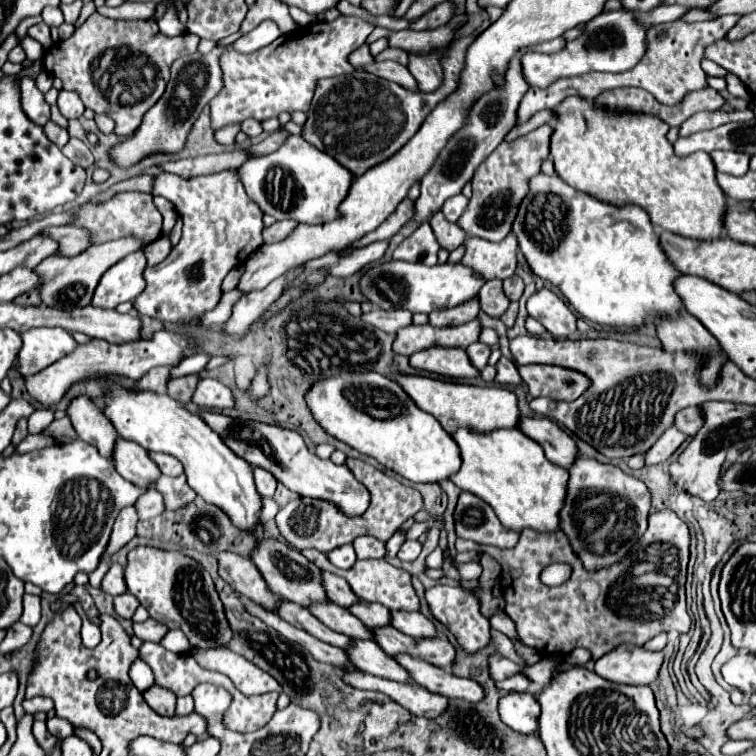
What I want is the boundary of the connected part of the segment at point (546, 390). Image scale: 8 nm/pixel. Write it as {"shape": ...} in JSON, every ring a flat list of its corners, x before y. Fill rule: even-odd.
{"shape":[[529,364,518,367,518,371,522,380,528,384,529,394,536,398,544,396,558,402,576,400,584,390,588,390,590,384,590,380,584,374,562,366]]}

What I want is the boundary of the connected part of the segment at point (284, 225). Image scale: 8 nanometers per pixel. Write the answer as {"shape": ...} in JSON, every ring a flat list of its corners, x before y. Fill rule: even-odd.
{"shape":[[280,220,280,222,274,222,272,226,264,228,262,230,262,238,264,238,264,244,270,244,270,242,280,242,284,240,296,226,298,222,292,222,292,220]]}

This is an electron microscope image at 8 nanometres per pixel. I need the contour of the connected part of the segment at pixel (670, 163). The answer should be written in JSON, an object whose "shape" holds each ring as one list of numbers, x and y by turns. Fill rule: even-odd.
{"shape":[[568,98,556,108,558,122,552,132,550,158,556,166,558,176,576,188,578,192,590,194,592,198,612,206,640,206,648,212,654,226,660,226,672,234,692,240,716,240,724,236,724,208,726,198,720,186,716,186,716,166,710,154,696,152,686,158,674,154,668,142,668,124,648,114,608,114,596,110,590,100]]}

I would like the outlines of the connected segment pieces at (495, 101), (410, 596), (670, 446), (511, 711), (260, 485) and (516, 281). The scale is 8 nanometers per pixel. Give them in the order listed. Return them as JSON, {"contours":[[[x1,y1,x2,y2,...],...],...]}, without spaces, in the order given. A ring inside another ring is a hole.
{"contours":[[[514,58,508,68,508,80,506,80,504,90,492,90,486,96,482,96,480,102,474,104,466,126,450,138,450,142,442,150,440,158,432,166,432,170,420,182,420,196,416,200,416,214,410,218,410,222,430,220,432,214,436,214,442,208,446,198,462,192,462,186,472,178,472,174,480,166,480,162,484,158,488,158,488,154,492,150,496,150,496,146,502,142,504,134,508,134,508,130,512,130,512,126,516,124,516,108,518,108,520,98,524,96,526,90,528,90,528,84,522,78,520,58]],[[304,549,301,551,310,562,314,562,318,568,324,571,329,571,336,576,342,576,348,580,350,588,354,590,356,596,360,596,362,600,366,602,380,602,384,604,388,610,420,610,420,600,418,600,418,594,416,590,412,588,412,584,408,582,408,572,406,570,400,570,392,564,386,562,386,558,368,558,368,560,358,560,352,568,348,570,340,570,336,568,327,558,326,554,316,549]],[[668,428,668,430,658,438,658,442,656,442,648,452,644,452,644,462,646,462,646,466,666,462,666,460,674,454,674,450,676,450,684,440,686,440,686,436,684,436,682,432,678,432,676,428]],[[506,694,500,698,498,708,502,722,514,732,524,736,532,736,538,732,540,704,532,694]],[[254,468,254,482,262,496,272,496,276,490,276,478,264,468]],[[510,276,504,280,504,294,510,298,510,300,518,300,524,292,524,282,520,276]]]}

